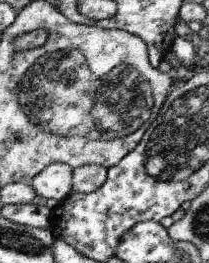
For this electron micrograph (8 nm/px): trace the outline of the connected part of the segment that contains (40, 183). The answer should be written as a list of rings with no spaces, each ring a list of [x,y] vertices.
[[[52,163],[35,174],[30,185],[38,196],[59,202],[71,192],[71,172],[71,166],[66,163]]]

